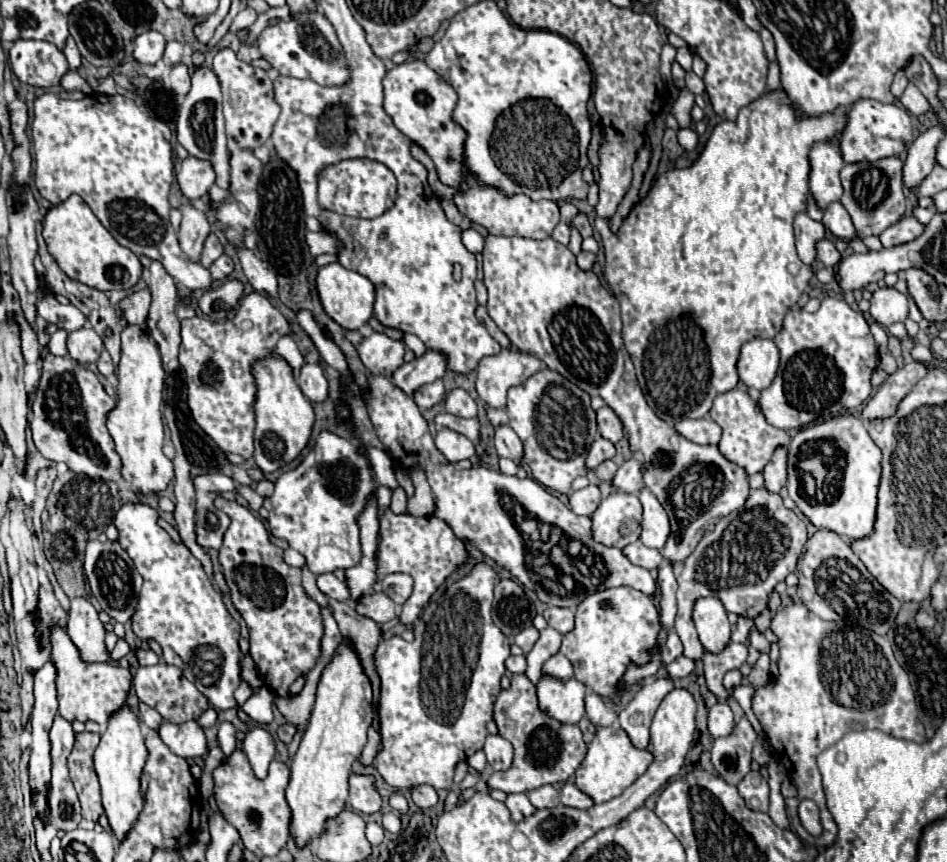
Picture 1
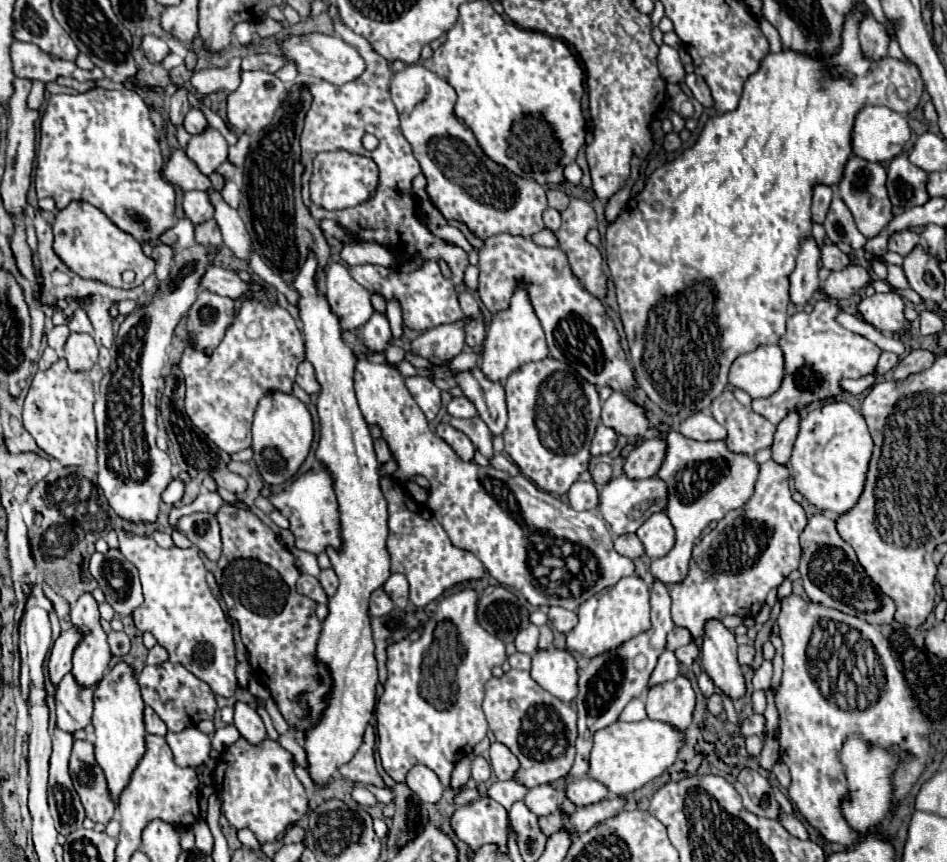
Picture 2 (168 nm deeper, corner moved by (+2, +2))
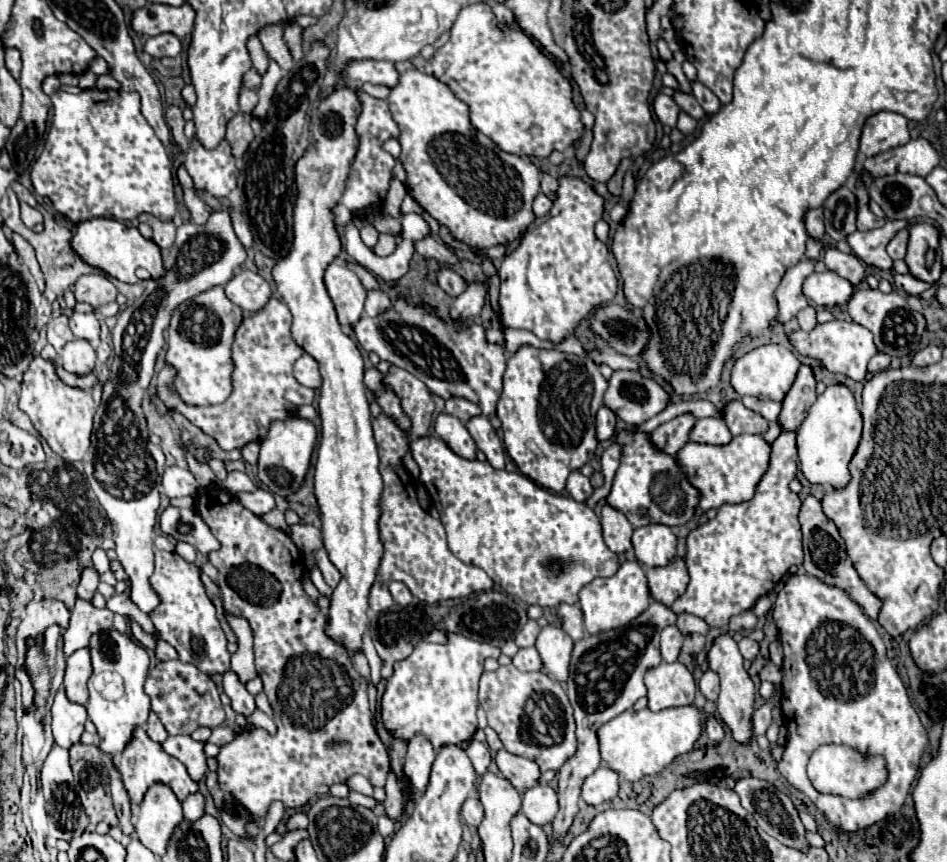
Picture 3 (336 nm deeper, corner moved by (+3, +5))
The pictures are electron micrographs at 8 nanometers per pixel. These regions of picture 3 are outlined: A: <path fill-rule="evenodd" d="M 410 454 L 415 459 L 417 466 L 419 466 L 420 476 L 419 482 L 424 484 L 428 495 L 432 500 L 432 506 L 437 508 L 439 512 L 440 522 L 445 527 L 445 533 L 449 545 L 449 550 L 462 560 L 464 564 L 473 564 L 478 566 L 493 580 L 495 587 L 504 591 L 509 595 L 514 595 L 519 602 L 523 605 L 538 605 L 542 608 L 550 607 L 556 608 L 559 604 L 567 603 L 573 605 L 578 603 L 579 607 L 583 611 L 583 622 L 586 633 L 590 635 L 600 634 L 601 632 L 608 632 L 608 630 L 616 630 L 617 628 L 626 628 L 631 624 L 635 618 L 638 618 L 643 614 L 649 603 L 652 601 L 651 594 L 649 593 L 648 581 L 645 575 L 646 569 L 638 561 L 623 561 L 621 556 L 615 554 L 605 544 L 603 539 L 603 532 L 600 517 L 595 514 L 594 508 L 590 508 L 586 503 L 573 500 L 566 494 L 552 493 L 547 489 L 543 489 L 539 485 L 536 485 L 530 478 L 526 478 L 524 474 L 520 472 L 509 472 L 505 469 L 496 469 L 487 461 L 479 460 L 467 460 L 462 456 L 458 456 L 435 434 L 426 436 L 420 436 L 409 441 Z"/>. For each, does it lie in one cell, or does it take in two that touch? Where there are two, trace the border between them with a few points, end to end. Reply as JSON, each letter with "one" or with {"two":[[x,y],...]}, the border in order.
{"A":{"two":[[621,560],[619,567],[613,575],[594,577],[578,593],[578,602]]}}

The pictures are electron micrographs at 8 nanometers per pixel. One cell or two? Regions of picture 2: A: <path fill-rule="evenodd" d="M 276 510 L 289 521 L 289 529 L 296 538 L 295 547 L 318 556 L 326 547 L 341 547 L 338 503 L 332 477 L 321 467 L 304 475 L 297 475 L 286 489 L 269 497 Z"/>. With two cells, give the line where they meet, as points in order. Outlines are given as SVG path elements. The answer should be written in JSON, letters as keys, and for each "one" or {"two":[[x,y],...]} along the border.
{"A":"one"}

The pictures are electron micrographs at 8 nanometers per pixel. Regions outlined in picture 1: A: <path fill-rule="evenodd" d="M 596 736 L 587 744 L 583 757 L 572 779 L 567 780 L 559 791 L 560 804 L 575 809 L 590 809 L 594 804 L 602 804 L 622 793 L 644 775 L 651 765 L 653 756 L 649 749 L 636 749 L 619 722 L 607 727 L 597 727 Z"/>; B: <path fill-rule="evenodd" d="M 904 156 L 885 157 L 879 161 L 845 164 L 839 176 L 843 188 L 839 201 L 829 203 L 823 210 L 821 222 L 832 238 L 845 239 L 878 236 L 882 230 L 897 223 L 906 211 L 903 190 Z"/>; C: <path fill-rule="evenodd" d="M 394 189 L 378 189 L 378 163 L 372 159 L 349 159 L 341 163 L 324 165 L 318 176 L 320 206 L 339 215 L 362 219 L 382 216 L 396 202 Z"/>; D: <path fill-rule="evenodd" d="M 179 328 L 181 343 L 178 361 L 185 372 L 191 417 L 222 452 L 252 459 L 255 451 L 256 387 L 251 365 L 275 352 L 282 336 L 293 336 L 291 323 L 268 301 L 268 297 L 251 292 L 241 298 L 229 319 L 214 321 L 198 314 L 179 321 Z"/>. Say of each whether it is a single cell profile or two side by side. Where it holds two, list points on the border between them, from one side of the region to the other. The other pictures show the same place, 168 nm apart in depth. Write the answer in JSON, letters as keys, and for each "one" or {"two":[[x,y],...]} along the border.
{"A":{"two":[[572,779],[583,792],[595,803]]},"B":{"two":[[839,200],[849,215],[858,236]]},"C":"one","D":"one"}

